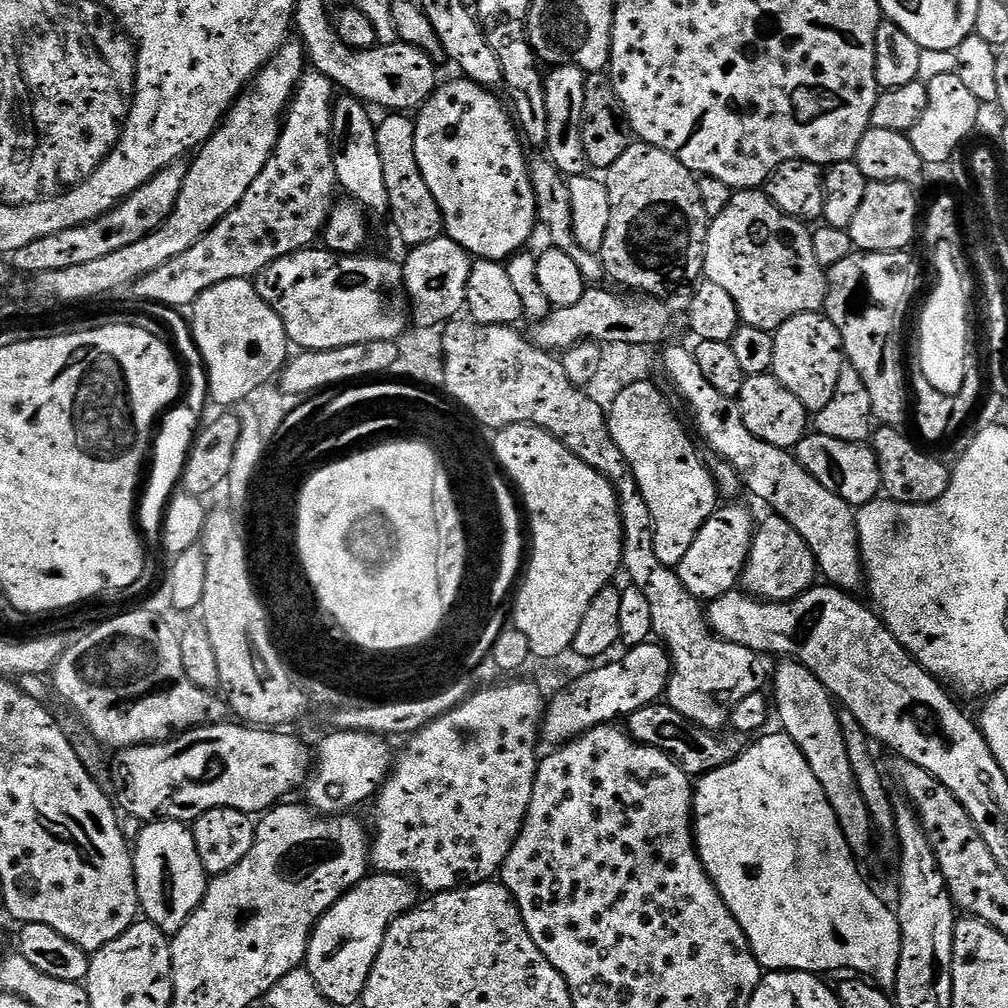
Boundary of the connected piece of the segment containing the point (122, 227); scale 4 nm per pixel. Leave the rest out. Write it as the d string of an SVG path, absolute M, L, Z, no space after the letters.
M184 162L163 168L153 180L147 180L138 186L138 190L130 193L122 203L114 205L109 212L89 224L50 234L24 248L14 250L10 254L11 271L35 274L66 270L66 266L82 266L86 262L94 262L94 258L106 258L106 254L114 254L114 250L122 250L122 246L134 246L134 242L146 238L146 234L153 232L172 213L187 173L188 164Z

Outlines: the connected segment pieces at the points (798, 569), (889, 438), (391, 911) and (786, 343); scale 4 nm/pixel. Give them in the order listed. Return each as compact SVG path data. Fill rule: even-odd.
M768 514L752 537L748 565L742 577L743 591L765 602L787 602L808 591L818 580L818 569L806 542L781 516Z
M880 426L875 429L870 447L876 454L880 467L880 483L883 491L902 504L929 504L936 501L949 488L949 465L919 452L896 426Z
M389 872L379 874L369 874L355 884L344 897L335 904L322 919L320 919L315 930L312 932L312 939L308 942L308 955L306 957L306 967L308 973L318 982L322 994L333 1006L340 1006L344 1000L344 984L352 984L356 980L356 971L360 968L360 963L364 960L364 944L380 945L383 942L388 928L394 920L405 912L412 911L417 907L416 892L418 888L409 877L392 876Z
M803 312L790 318L776 329L774 342L774 362L771 375L776 377L809 413L815 414L834 398L834 386L838 386L838 374L844 369L846 357L844 343L838 330L820 312Z

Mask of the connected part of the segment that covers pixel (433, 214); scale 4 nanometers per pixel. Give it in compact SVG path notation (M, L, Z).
M408 114L385 116L388 117L376 124L376 137L378 154L382 154L382 178L386 178L388 212L401 242L414 249L445 235L444 219L438 202L434 202L434 194L430 194L430 186L426 186L426 178L422 178L422 170L418 170L418 154L414 154L415 119Z

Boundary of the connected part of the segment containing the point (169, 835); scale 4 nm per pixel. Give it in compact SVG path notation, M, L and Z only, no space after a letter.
M153 820L145 823L144 828L134 840L132 852L132 869L136 875L136 899L143 919L150 921L158 930L166 934L175 934L192 917L194 910L204 901L204 891L208 889L210 877L202 866L202 858L198 858L198 850L194 846L191 827L179 820Z

